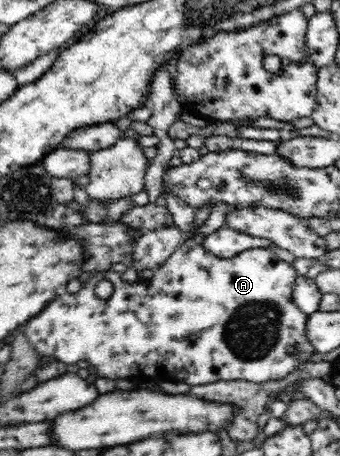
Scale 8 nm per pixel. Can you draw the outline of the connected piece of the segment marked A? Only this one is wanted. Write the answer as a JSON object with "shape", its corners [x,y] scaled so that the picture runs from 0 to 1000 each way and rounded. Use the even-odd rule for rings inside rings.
{"shape":[[[541,520],[535,533],[509,557],[462,590],[441,614],[409,614],[403,621],[379,623],[353,612],[353,603],[335,592],[300,599],[288,594],[282,605],[262,612],[241,632],[218,647],[191,638],[124,678],[124,684],[82,706],[82,719],[65,724],[65,732],[88,748],[121,781],[159,781],[165,792],[200,798],[238,796],[271,798],[285,811],[291,827],[338,836],[350,829],[382,829],[382,825],[453,825],[459,833],[524,833],[547,842],[618,842],[644,833],[726,833],[771,842],[797,833],[829,833],[847,820],[876,811],[894,798],[912,794],[926,776],[926,763],[912,754],[900,737],[900,713],[909,691],[865,662],[862,640],[874,605],[871,590],[859,583],[856,568],[835,572],[788,544],[729,544],[712,548],[697,561],[647,568],[618,555],[606,555],[600,542],[582,526]],[[318,614],[329,621],[332,638],[318,654],[297,656],[282,647],[276,634],[288,618]]]}

